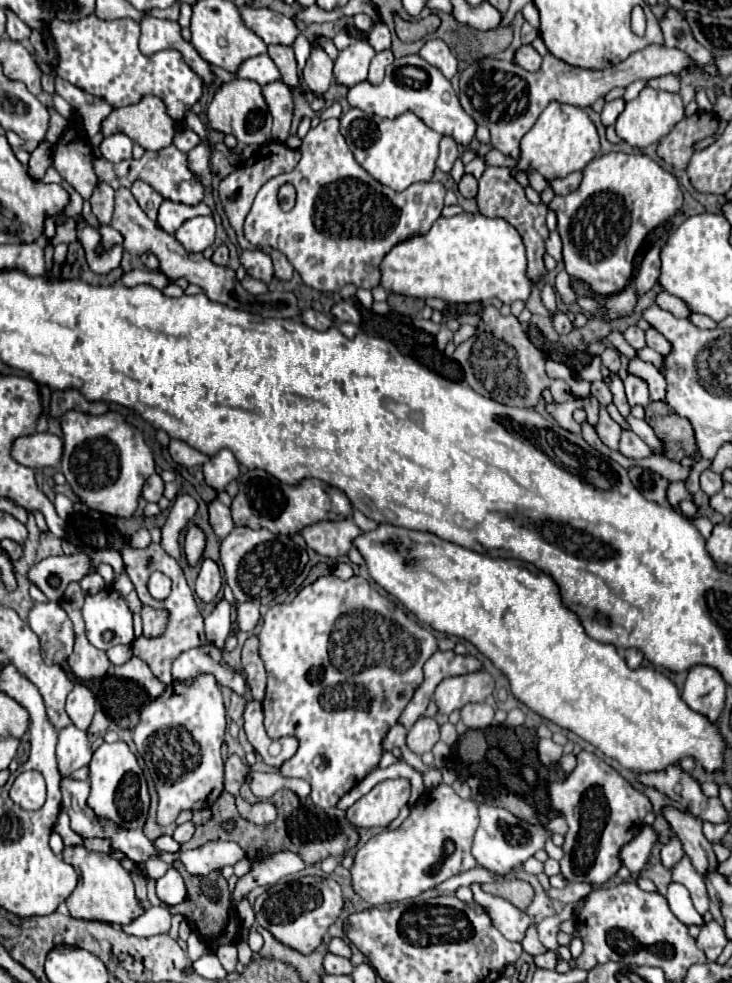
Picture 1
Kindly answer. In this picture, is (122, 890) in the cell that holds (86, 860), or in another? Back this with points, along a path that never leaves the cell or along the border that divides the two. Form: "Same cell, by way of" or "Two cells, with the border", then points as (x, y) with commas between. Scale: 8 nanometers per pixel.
Same cell, by way of (107, 879)

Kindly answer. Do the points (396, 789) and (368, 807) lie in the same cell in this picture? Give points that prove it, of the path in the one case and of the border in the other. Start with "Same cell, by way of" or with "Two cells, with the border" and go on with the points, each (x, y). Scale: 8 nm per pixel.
Same cell, by way of (385, 799)

